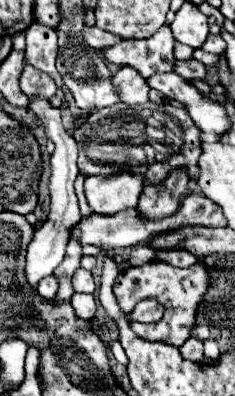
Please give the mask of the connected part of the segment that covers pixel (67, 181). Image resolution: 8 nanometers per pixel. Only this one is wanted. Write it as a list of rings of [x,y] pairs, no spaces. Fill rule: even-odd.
[[[36,95],[28,99],[28,107],[36,113],[36,117],[42,121],[46,135],[50,141],[54,141],[56,149],[52,153],[50,159],[50,167],[52,167],[52,175],[50,175],[50,197],[52,197],[52,205],[50,205],[50,213],[46,217],[46,223],[34,231],[34,239],[28,245],[28,255],[26,255],[26,277],[28,283],[32,287],[38,285],[38,281],[46,275],[52,275],[54,269],[62,263],[64,259],[64,251],[70,239],[70,231],[72,225],[76,225],[76,221],[80,221],[80,209],[78,209],[78,199],[74,193],[74,179],[78,175],[78,167],[76,167],[76,159],[78,159],[78,145],[74,141],[74,137],[70,137],[60,121],[60,109],[52,107],[48,99]]]

